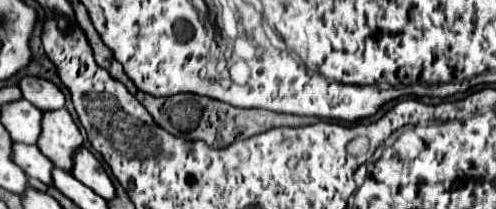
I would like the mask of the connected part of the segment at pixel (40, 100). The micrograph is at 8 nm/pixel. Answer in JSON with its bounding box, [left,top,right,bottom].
[19,76,65,110]

